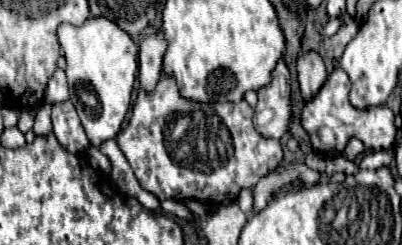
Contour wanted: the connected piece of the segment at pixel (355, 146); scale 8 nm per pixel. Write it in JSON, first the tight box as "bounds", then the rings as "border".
{"bounds":[344,137,366,161],"border":[[[352,137],[350,141],[348,141],[348,145],[346,145],[346,149],[344,149],[344,157],[348,157],[350,161],[354,161],[360,153],[364,153],[366,151],[366,147],[364,147],[364,143],[360,141],[360,139],[356,139],[356,137]]]}

